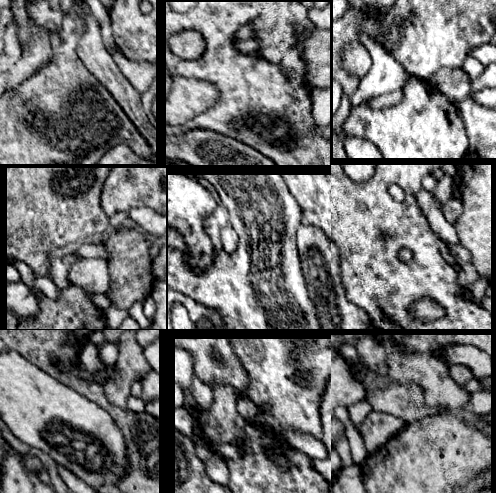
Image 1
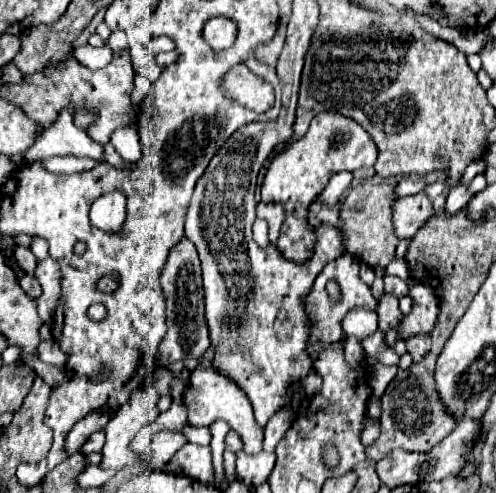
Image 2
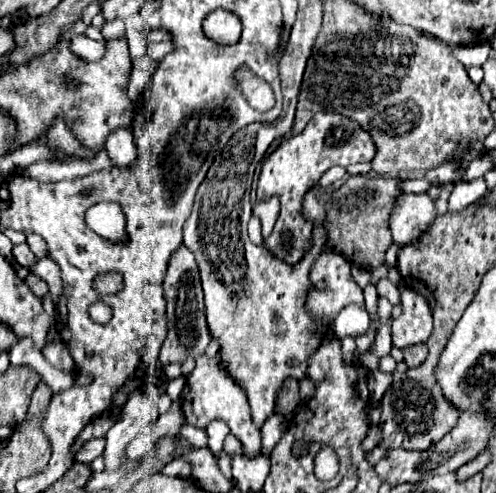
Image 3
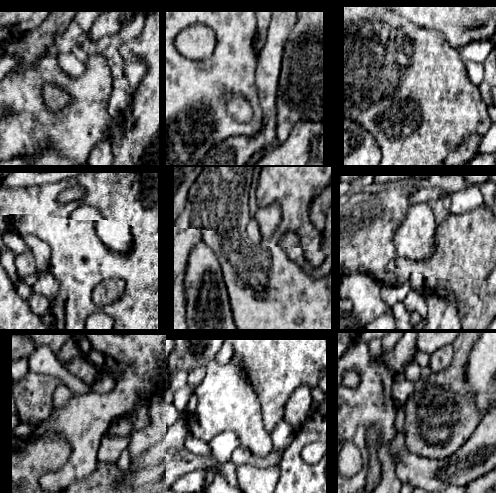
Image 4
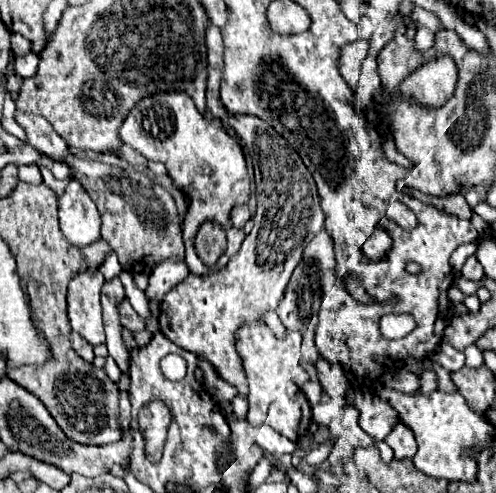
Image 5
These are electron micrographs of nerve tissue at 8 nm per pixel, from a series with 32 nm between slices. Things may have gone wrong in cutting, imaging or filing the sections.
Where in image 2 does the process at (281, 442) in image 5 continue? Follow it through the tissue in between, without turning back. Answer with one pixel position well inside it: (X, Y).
(219, 430)

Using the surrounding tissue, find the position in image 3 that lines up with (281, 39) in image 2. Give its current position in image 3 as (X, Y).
(285, 43)

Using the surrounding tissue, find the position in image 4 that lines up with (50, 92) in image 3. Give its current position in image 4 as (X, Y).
(38, 106)

